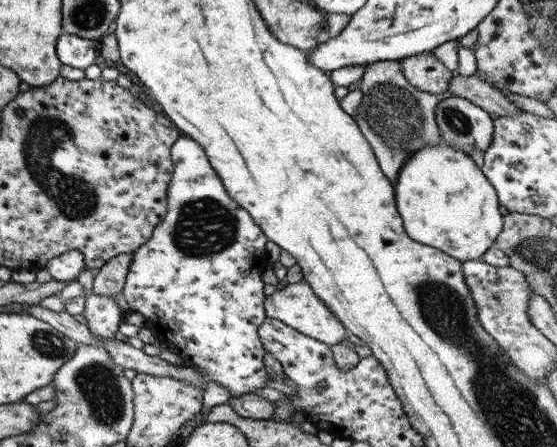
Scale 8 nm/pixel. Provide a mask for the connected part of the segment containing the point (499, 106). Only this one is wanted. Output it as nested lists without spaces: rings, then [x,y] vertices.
[[[455,75],[448,81],[448,91],[451,95],[461,96],[487,113],[495,113],[498,117],[510,116],[520,112],[500,91],[484,82],[477,75]]]

